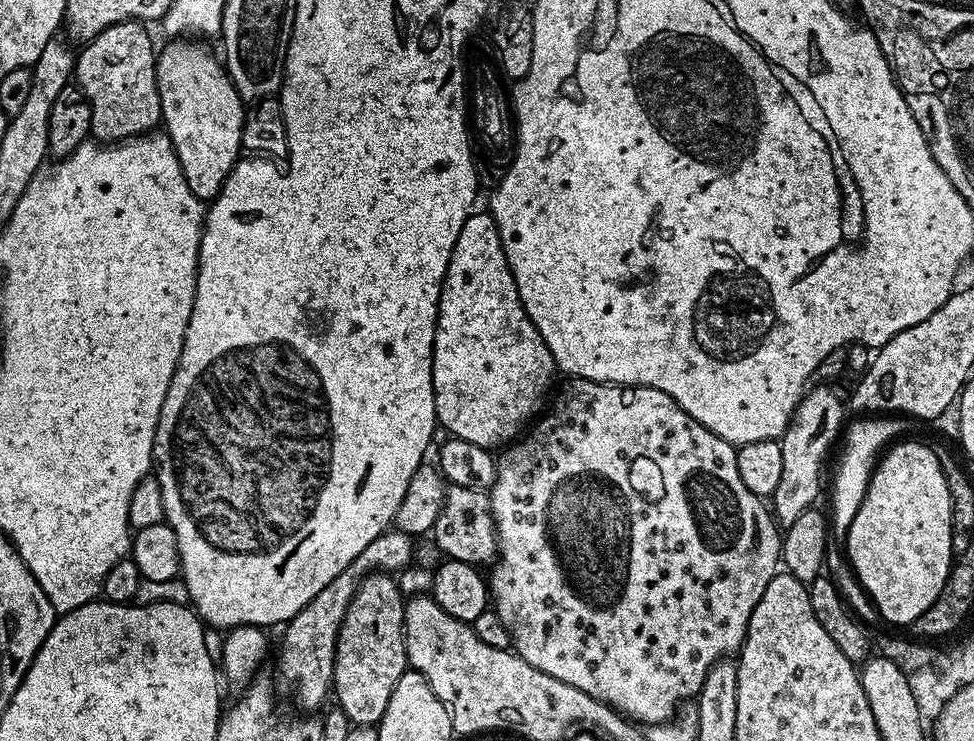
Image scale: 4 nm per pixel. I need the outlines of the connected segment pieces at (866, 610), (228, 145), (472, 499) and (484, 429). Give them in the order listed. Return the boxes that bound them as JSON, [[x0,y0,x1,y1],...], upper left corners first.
[[826,414,913,622],[156,42,245,202],[430,484,498,565],[432,211,558,450]]

